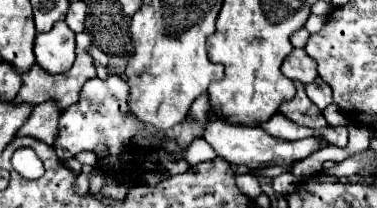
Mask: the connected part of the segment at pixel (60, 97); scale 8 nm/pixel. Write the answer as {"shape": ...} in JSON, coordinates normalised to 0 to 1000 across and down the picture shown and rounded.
{"shape":[[[207,159],[202,168],[202,293],[196,293],[196,322],[175,351],[175,361],[122,361],[122,341],[111,341],[106,322],[85,322],[69,361],[58,361],[64,399],[42,457],[42,495],[111,495],[111,486],[127,486],[127,476],[143,476],[154,495],[159,524],[175,524],[186,514],[191,495],[207,486],[207,457],[212,457],[212,428],[218,428],[218,399],[239,389],[255,370],[255,322],[249,322],[249,284],[244,264],[233,255],[233,226],[244,226],[244,188],[233,159]]]}

